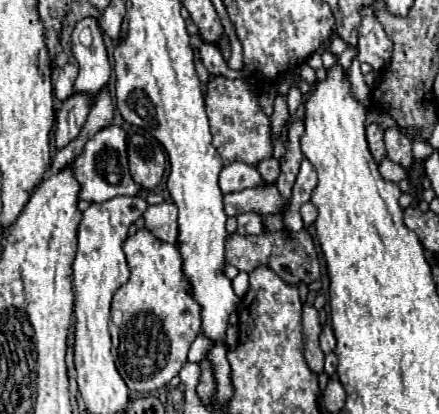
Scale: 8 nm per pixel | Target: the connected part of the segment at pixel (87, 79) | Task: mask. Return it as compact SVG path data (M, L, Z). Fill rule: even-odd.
M88 17L82 19L72 33L72 53L78 61L78 77L74 81L74 93L80 95L90 95L92 103L96 99L96 95L108 85L110 79L110 63L108 63L108 55L106 55L106 47L102 41L102 29L98 27L98 21ZM88 27L92 31L92 45L84 47L80 43L80 31Z

